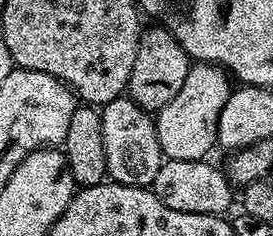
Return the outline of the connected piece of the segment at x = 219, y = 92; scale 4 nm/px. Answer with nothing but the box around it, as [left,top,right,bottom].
[155,63,231,160]

